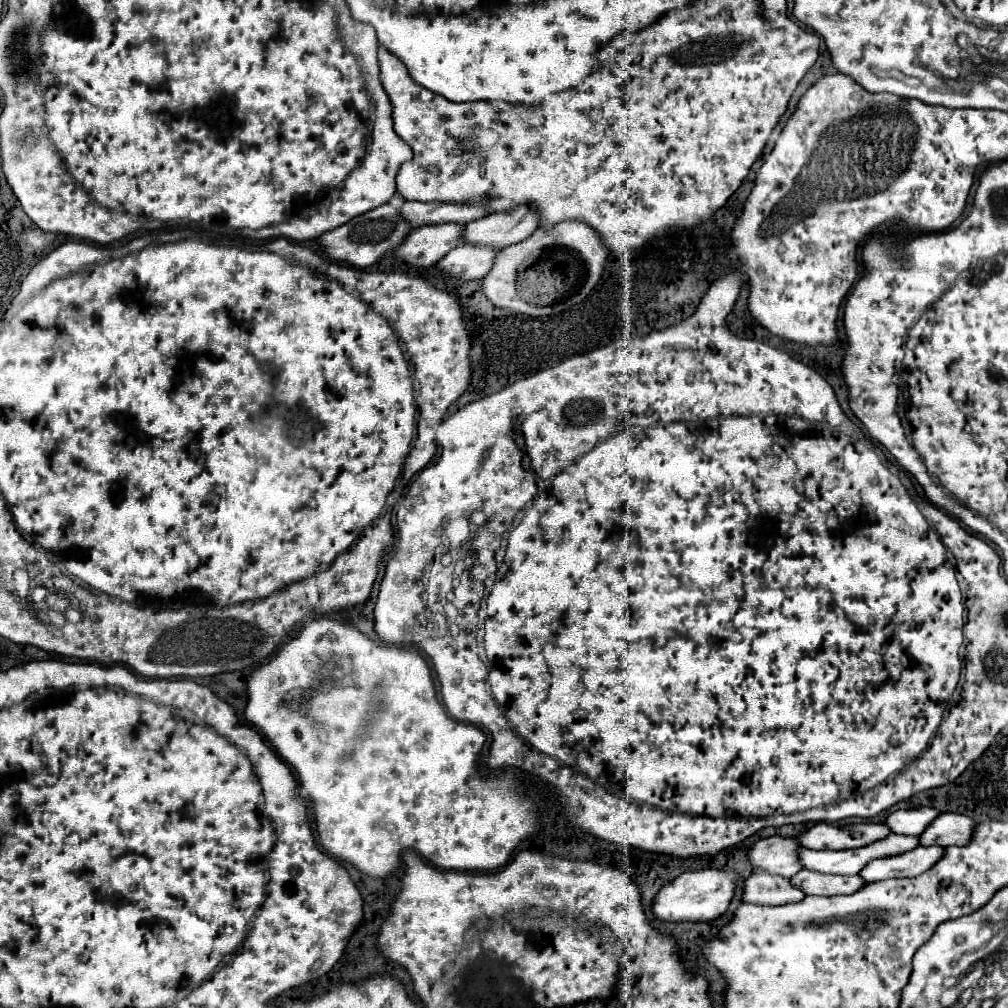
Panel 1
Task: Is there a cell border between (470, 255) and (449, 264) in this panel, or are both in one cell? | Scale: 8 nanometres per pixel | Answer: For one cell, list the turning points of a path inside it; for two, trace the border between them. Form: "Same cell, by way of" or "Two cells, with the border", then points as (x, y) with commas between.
Same cell, by way of (454, 258)

